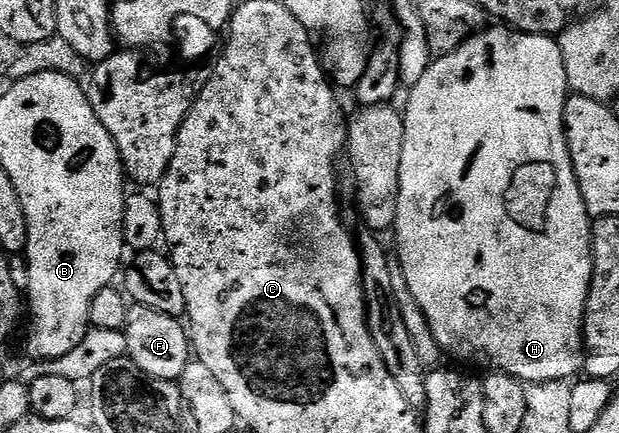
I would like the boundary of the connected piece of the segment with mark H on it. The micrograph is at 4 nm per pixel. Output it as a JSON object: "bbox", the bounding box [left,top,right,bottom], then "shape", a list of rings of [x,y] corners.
{"bbox":[395,25,593,385],"shape":[[[493,25],[488,29],[482,29],[476,35],[472,35],[469,40],[461,44],[459,49],[455,49],[450,55],[443,55],[434,58],[429,64],[427,73],[412,87],[410,101],[404,112],[405,132],[403,133],[403,161],[399,165],[399,209],[397,210],[397,221],[395,232],[397,231],[397,255],[401,258],[399,270],[407,281],[407,289],[411,297],[419,305],[419,309],[425,314],[425,319],[429,322],[431,333],[435,341],[441,346],[442,352],[446,356],[454,355],[457,359],[474,359],[481,367],[489,367],[490,372],[502,371],[505,375],[511,375],[520,379],[526,385],[540,385],[542,383],[561,383],[569,379],[573,381],[582,374],[585,366],[585,302],[587,293],[591,285],[593,276],[593,250],[591,249],[591,237],[593,228],[591,217],[587,213],[587,205],[583,205],[583,193],[579,193],[579,181],[575,177],[575,169],[571,161],[569,146],[565,140],[565,126],[563,125],[563,109],[565,100],[569,98],[569,82],[567,81],[567,69],[563,65],[563,53],[561,52],[560,42],[552,35],[532,35],[526,31],[510,29],[505,25]]]}

